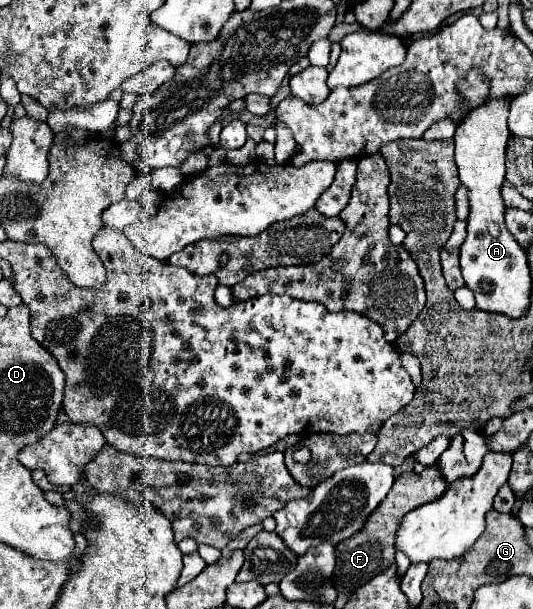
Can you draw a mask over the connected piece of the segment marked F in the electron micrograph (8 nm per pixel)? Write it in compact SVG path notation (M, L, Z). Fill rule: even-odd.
M431 464L425 466L421 474L417 472L403 472L397 480L395 486L391 488L391 494L375 508L375 514L367 518L363 530L359 534L353 534L347 538L347 542L341 542L337 548L337 568L335 568L335 586L337 590L357 590L363 586L367 580L371 580L375 574L381 574L389 566L395 564L395 530L401 522L401 518L411 512L413 508L437 500L443 492L447 490L447 482L443 482L443 474L439 474L439 466Z

